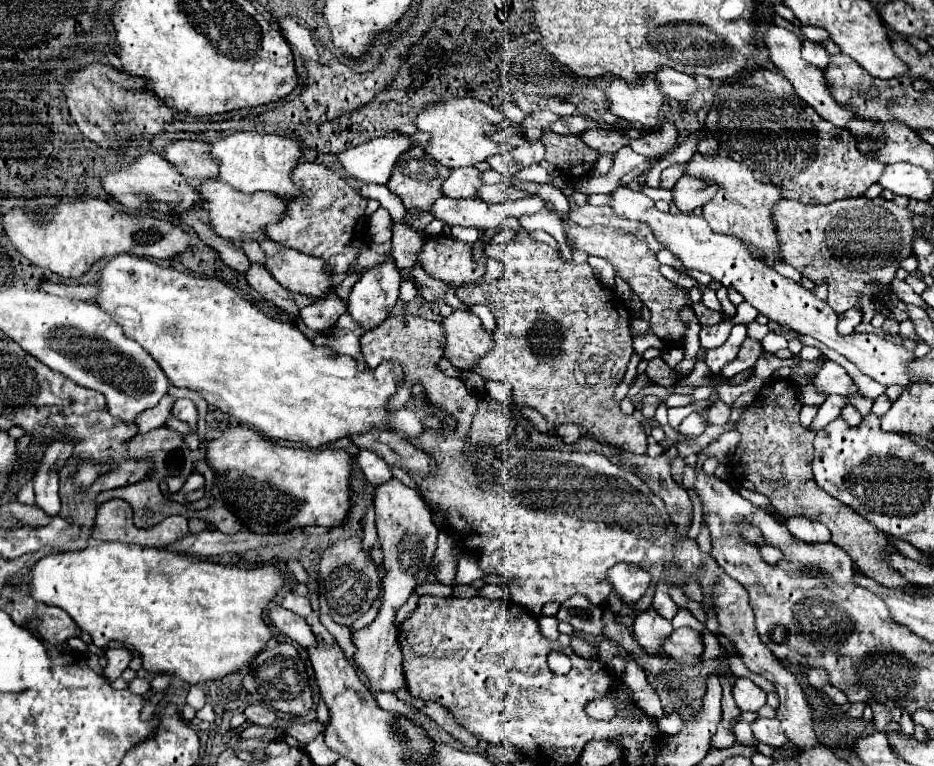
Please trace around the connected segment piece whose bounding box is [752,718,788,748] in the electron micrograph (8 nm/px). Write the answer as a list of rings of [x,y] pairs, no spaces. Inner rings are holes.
[[[758,718],[752,722],[752,730],[756,728],[756,736],[760,736],[760,742],[772,744],[776,748],[782,748],[784,744],[788,744],[786,734],[780,730],[780,726],[770,724],[770,720],[766,722],[766,718]]]

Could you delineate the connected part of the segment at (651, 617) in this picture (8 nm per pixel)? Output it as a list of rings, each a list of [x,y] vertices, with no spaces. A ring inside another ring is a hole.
[[[650,610],[646,612],[638,612],[634,616],[634,636],[638,638],[638,642],[642,644],[642,648],[650,650],[652,654],[664,654],[662,652],[662,640],[672,632],[672,624],[668,620],[664,620],[660,614],[650,614]]]

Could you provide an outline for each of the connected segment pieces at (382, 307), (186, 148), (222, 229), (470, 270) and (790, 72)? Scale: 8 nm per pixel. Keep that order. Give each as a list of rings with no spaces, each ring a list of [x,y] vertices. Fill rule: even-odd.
[[[386,258],[360,276],[348,298],[348,312],[362,326],[370,330],[386,320],[398,300],[400,272],[392,258]]]
[[[174,140],[164,148],[162,156],[188,180],[214,178],[214,174],[218,174],[218,166],[214,166],[214,158],[206,154],[204,142]]]
[[[194,180],[194,188],[202,196],[204,208],[210,212],[210,228],[228,240],[234,240],[236,244],[242,240],[258,240],[266,238],[264,226],[270,222],[278,222],[284,214],[284,200],[276,194],[256,192],[256,194],[244,194],[230,186],[226,186],[220,180]]]
[[[430,236],[416,254],[418,264],[436,280],[450,286],[462,286],[484,274],[484,268],[474,264],[472,246],[452,236]]]
[[[768,26],[768,32],[764,34],[764,42],[762,42],[762,44],[764,44],[764,48],[768,48],[772,64],[774,64],[774,66],[784,74],[784,78],[794,86],[794,92],[796,92],[804,102],[808,102],[824,120],[832,122],[832,124],[838,126],[838,128],[846,128],[846,122],[850,122],[850,118],[856,118],[850,110],[844,110],[842,106],[838,106],[838,104],[830,98],[830,94],[828,94],[828,90],[826,90],[826,84],[824,84],[824,78],[822,78],[822,70],[816,68],[816,66],[812,66],[812,64],[808,64],[808,62],[804,62],[804,60],[800,58],[800,46],[802,46],[802,42],[800,42],[800,38],[798,38],[792,30],[778,28],[778,26]]]

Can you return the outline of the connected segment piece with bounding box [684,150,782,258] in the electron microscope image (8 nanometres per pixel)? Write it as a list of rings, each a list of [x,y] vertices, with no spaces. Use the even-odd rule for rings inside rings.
[[[694,150],[692,158],[684,164],[684,168],[686,168],[686,174],[704,178],[708,184],[714,184],[718,188],[712,200],[706,206],[702,206],[704,208],[702,218],[710,224],[710,228],[718,234],[734,234],[744,240],[750,240],[754,246],[764,250],[768,258],[774,258],[776,232],[770,222],[770,206],[782,198],[780,186],[772,182],[756,180],[754,172],[748,168],[746,162],[734,162],[722,150],[712,150],[708,154]]]

